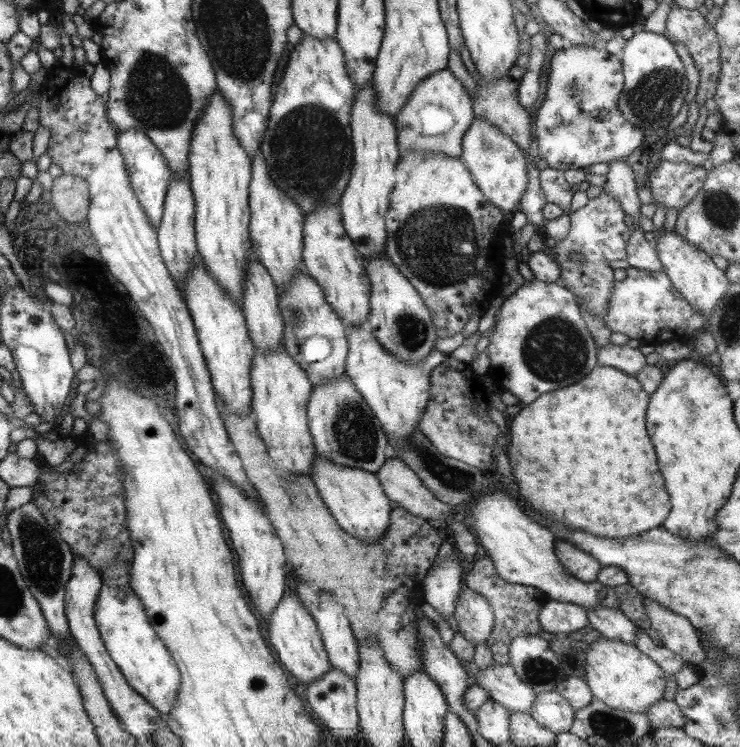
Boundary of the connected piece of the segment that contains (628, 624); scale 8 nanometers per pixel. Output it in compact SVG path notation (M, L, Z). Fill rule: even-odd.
M590 608L587 609L587 615L590 626L603 637L624 644L635 644L640 628L619 608Z

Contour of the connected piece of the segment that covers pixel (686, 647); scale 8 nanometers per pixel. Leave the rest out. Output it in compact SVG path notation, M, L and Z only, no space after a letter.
M648 598L644 599L644 608L650 619L649 626L659 633L666 649L682 656L692 666L706 661L700 634L685 616Z

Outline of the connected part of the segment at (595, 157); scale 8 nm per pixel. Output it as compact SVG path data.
M566 45L561 50L553 50L550 57L552 60L546 98L533 123L536 129L536 142L540 148L538 154L543 160L543 166L566 171L571 168L583 169L598 162L634 158L644 140L644 131L626 121L619 110L618 102L625 82L620 57L609 54L602 45L596 48L594 45Z

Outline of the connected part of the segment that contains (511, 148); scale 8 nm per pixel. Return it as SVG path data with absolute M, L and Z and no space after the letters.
M475 119L465 132L462 148L459 159L469 170L482 194L503 213L514 212L528 187L530 164L520 147L488 121Z

